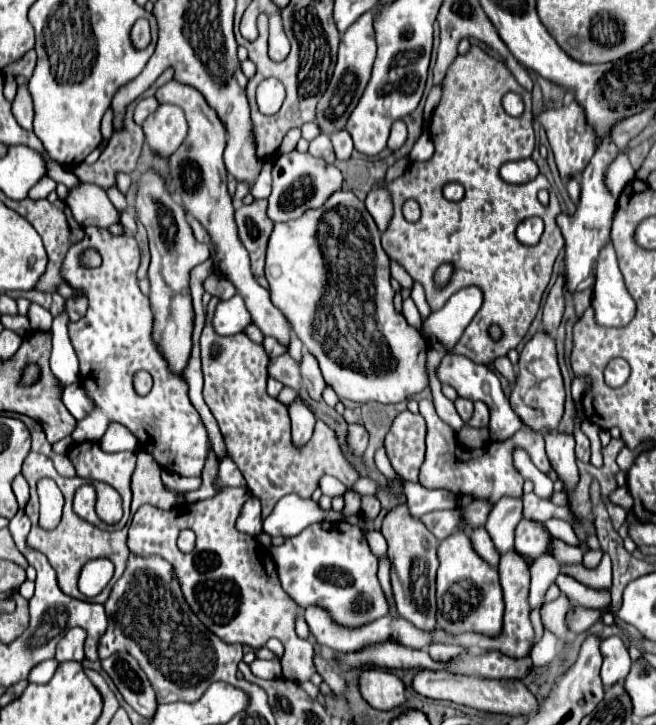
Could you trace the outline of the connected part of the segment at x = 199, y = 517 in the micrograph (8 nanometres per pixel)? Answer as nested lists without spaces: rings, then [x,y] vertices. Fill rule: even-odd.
[[[223,488],[217,498],[207,498],[207,500],[193,502],[193,504],[179,504],[173,510],[157,510],[155,506],[145,504],[133,516],[127,546],[137,556],[145,556],[145,558],[161,556],[163,560],[169,562],[175,570],[179,584],[181,584],[183,598],[189,604],[189,608],[193,610],[193,614],[197,614],[197,618],[221,640],[247,644],[251,648],[265,646],[265,642],[269,638],[281,640],[285,646],[285,652],[281,658],[283,674],[289,680],[303,684],[303,682],[311,680],[311,676],[317,672],[313,666],[313,646],[311,646],[311,642],[301,640],[295,634],[295,620],[299,616],[299,606],[281,588],[281,582],[277,578],[277,566],[271,558],[271,552],[257,538],[253,538],[249,534],[241,534],[235,528],[235,522],[237,522],[237,516],[241,514],[241,506],[245,504],[245,498],[249,498],[247,488]],[[183,528],[191,528],[197,534],[197,546],[189,554],[183,554],[177,548],[177,536],[179,536],[179,530],[183,530]]]

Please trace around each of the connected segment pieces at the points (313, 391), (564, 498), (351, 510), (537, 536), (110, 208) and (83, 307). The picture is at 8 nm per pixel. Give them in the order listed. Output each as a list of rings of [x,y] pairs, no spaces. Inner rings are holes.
[[[307,350],[303,352],[303,358],[301,358],[301,376],[303,376],[303,382],[309,390],[309,396],[313,400],[321,400],[325,380],[323,380],[323,374],[321,374],[319,366],[317,366],[317,360]]]
[[[557,479],[554,482],[554,491],[553,491],[553,502],[555,504],[561,504],[561,506],[567,506],[569,504],[569,496],[565,493],[563,482],[560,479]]]
[[[345,492],[343,500],[345,500],[345,508],[341,510],[343,518],[349,518],[349,516],[353,516],[353,514],[359,514],[359,496],[357,496],[357,494]]]
[[[521,520],[519,526],[515,528],[515,550],[539,558],[545,554],[545,548],[549,544],[549,532],[543,524],[533,522],[533,520]]]
[[[79,182],[73,186],[65,198],[65,204],[71,208],[73,218],[81,226],[109,228],[111,224],[119,222],[119,214],[107,192],[89,182]]]
[[[81,296],[81,298],[75,298],[75,300],[67,300],[67,306],[65,306],[65,310],[69,312],[69,318],[71,318],[71,322],[77,322],[77,320],[81,320],[83,316],[85,316],[85,312],[87,312],[87,302],[85,302],[85,296]]]

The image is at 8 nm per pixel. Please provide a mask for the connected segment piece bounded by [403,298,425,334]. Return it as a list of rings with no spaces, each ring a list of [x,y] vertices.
[[[405,298],[405,300],[403,300],[403,314],[405,314],[405,318],[407,318],[407,322],[409,322],[411,326],[419,328],[421,334],[425,334],[423,328],[421,328],[423,318],[421,318],[421,314],[419,314],[419,310],[417,310],[417,306],[415,306],[415,302],[413,302],[411,298]]]

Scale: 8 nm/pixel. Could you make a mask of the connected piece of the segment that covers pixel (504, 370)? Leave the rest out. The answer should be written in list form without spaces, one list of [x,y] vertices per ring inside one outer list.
[[[507,356],[495,360],[495,370],[497,370],[499,374],[503,374],[503,378],[505,378],[509,384],[515,382],[515,372],[513,372],[513,366],[511,366],[511,362],[509,362]]]

